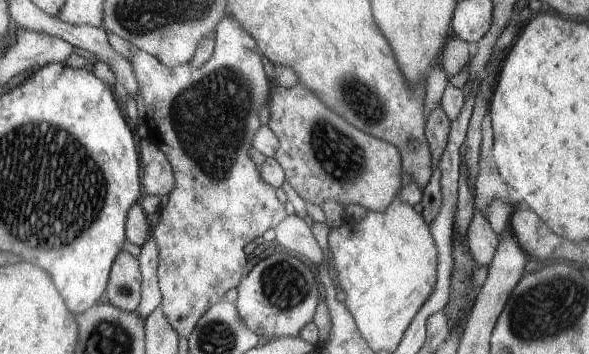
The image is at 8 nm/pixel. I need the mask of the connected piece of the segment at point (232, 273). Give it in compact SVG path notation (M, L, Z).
M223 16L222 22L216 27L212 54L210 58L206 60L202 66L198 66L198 68L190 66L189 62L168 68L161 62L158 62L153 56L150 56L150 54L146 54L143 50L138 50L135 46L130 46L130 56L132 56L132 58L130 58L129 63L131 64L138 89L140 90L140 96L143 97L145 101L143 120L147 127L147 139L152 144L155 144L156 148L166 156L166 160L168 160L168 164L170 164L174 176L174 186L172 186L172 190L168 192L168 196L163 200L160 206L160 216L158 222L154 225L151 236L154 236L154 242L156 242L158 248L157 283L161 294L160 304L162 306L162 312L166 320L170 323L170 326L174 329L174 332L177 332L178 336L184 336L184 338L187 338L188 334L192 332L196 320L202 316L202 313L206 312L206 309L210 308L214 303L223 300L224 294L230 290L230 288L238 286L238 283L242 280L242 268L246 263L242 248L244 248L248 242L253 241L254 238L261 236L268 228L276 228L278 222L286 216L284 205L281 204L274 195L275 188L268 185L268 183L260 178L259 167L256 166L256 164L252 162L252 158L248 156L248 149L252 147L252 138L254 138L260 126L258 112L266 105L268 96L270 96L271 81L264 75L261 63L262 54L259 52L256 42L254 42L254 38L252 38L248 32L244 32L242 26L238 26L232 19L233 18L230 18L230 16Z

